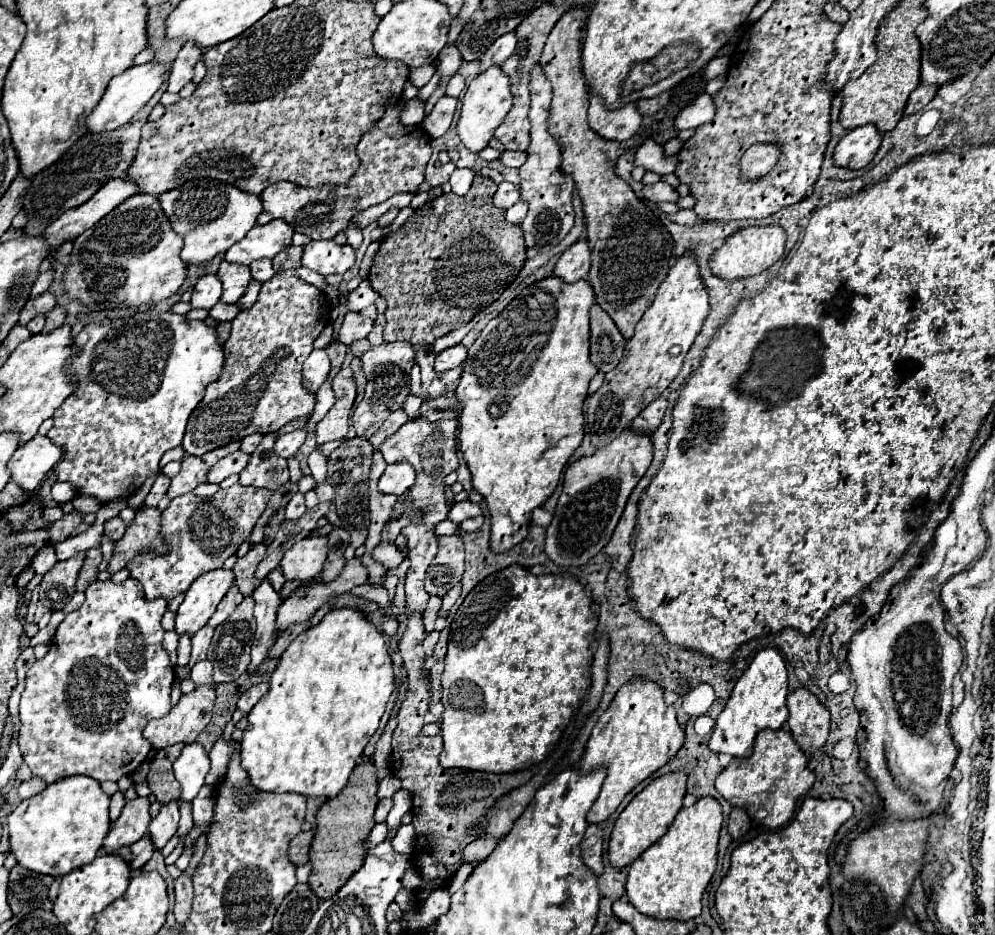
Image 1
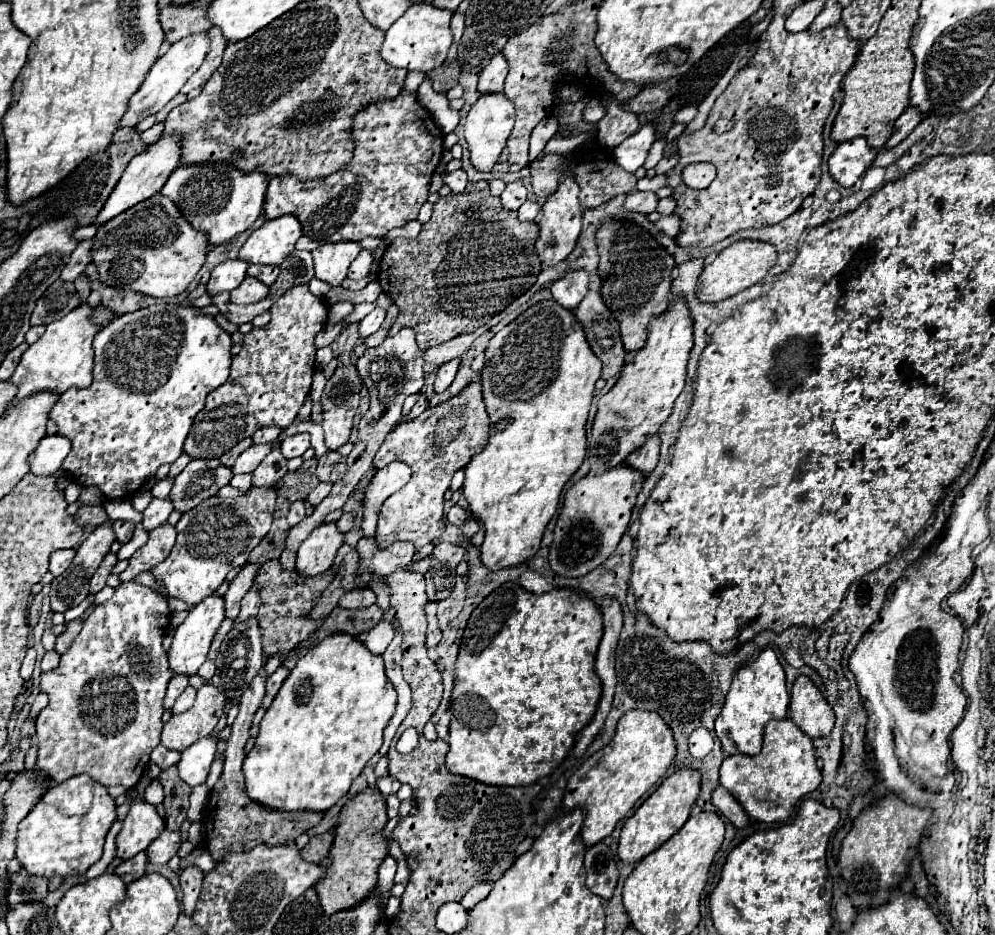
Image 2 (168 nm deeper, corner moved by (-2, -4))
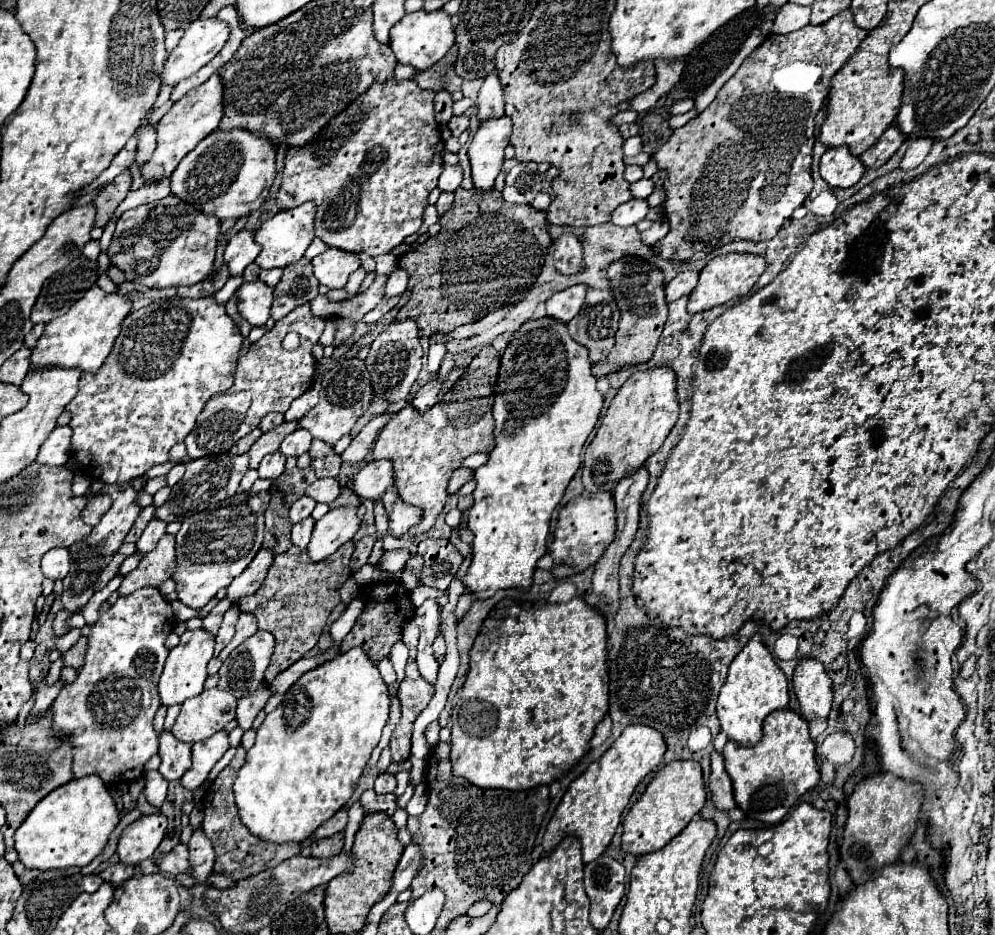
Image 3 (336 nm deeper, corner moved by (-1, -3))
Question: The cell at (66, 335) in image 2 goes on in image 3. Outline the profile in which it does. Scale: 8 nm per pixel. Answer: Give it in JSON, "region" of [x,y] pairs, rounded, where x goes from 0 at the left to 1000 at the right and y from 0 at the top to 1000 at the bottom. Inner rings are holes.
{"region":[[[97,304],[85,312],[85,317],[71,327],[71,332],[45,349],[43,359],[31,379],[31,391],[63,391],[63,394],[81,394],[83,398],[95,398],[102,394],[118,357],[122,355],[122,344],[132,334],[132,321],[120,310],[108,314]]]}

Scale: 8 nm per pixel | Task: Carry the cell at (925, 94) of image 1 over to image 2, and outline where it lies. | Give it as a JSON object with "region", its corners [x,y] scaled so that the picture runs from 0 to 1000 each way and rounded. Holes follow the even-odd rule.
{"region":[[[913,114],[898,132],[898,142],[896,147],[890,151],[890,157],[898,157],[903,155],[923,132],[927,129],[927,119],[923,119],[923,114]]]}

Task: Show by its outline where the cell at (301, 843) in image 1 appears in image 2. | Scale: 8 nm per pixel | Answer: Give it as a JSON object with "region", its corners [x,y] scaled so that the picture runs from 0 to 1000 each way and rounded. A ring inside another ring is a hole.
{"region":[[[328,889],[324,893],[318,893],[310,899],[310,904],[302,910],[304,919],[308,921],[314,921],[314,923],[322,923],[328,914],[330,914],[330,908],[334,904],[334,897],[336,897],[336,891],[334,889]]]}

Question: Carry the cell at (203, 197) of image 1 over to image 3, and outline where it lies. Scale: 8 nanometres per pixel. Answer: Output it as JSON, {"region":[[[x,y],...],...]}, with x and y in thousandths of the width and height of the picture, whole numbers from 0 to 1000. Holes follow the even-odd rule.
{"region":[[[216,139],[202,154],[198,154],[198,158],[190,163],[178,178],[172,188],[172,203],[182,214],[196,214],[198,222],[206,229],[214,227],[218,233],[244,231],[258,225],[266,216],[278,186],[276,167],[278,158],[274,156],[274,152],[270,152],[270,148],[262,148],[262,143],[250,143],[250,139]]]}

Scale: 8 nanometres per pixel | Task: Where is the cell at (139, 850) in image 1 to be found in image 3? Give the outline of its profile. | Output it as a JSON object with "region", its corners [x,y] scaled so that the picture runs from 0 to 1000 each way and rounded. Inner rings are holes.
{"region":[[[120,922],[120,924],[110,926],[108,930],[104,930],[99,937],[102,937],[106,943],[118,948],[118,945],[134,939],[134,933],[136,933],[136,928],[134,928],[132,924],[122,924],[122,922]]]}

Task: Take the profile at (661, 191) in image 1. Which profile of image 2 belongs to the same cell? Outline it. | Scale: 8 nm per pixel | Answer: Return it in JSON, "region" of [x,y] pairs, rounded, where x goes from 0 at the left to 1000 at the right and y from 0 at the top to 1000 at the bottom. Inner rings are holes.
{"region":[[[635,204],[631,211],[629,211],[629,217],[627,221],[631,226],[643,226],[643,228],[655,228],[661,219],[661,209],[659,206],[653,206],[653,204]]]}

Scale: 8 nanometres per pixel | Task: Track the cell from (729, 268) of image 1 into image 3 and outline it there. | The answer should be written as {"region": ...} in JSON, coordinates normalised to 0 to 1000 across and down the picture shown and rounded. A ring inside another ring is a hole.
{"region":[[[729,272],[729,274],[721,274],[717,276],[703,293],[703,302],[698,306],[698,310],[692,314],[692,325],[690,332],[701,336],[705,332],[711,329],[719,329],[723,325],[747,319],[755,312],[755,308],[759,306],[759,302],[763,299],[763,295],[769,291],[769,278],[765,274],[759,272]]]}

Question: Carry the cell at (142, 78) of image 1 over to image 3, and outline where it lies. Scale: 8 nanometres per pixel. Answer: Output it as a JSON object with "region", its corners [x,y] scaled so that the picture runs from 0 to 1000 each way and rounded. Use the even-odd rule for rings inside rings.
{"region":[[[200,19],[186,32],[162,77],[162,88],[176,92],[180,86],[204,73],[230,43],[230,28],[218,19]]]}

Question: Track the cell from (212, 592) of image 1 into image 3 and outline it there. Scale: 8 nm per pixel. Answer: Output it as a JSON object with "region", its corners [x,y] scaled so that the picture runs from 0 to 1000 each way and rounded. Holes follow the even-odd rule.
{"region":[[[204,672],[202,674],[188,674],[182,680],[182,689],[170,697],[170,704],[166,708],[166,717],[160,727],[162,755],[170,757],[174,753],[184,753],[186,749],[204,740],[204,729],[208,727],[208,708],[214,704],[214,691],[216,691],[216,680],[208,678]]]}

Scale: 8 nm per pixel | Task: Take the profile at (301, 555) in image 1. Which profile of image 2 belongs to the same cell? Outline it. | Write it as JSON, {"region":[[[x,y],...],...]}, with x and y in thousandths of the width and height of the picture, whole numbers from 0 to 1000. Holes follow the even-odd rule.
{"region":[[[326,559],[320,566],[316,566],[299,587],[297,596],[299,615],[316,617],[330,611],[344,581],[346,572],[338,566],[338,559]]]}

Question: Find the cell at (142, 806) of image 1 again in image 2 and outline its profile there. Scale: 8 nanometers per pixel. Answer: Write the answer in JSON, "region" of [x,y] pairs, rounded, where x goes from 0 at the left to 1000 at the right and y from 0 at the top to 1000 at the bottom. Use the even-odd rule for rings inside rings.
{"region":[[[137,844],[127,848],[133,857],[133,863],[125,876],[123,889],[117,895],[117,914],[121,919],[131,919],[141,910],[147,910],[149,904],[165,887],[165,876],[157,870],[157,863],[139,855]]]}

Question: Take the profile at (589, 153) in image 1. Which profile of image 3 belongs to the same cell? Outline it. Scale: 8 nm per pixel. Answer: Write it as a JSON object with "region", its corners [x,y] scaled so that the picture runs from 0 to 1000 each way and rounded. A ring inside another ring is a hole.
{"region":[[[624,276],[612,284],[610,293],[616,306],[616,314],[620,319],[620,327],[624,332],[624,342],[612,383],[608,383],[608,387],[596,389],[596,402],[600,404],[622,398],[628,391],[640,391],[650,387],[660,372],[666,347],[670,342],[670,323],[664,289],[660,289],[652,280],[646,280],[644,276]]]}

